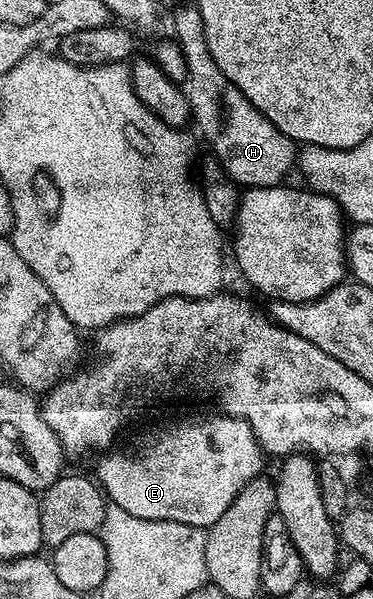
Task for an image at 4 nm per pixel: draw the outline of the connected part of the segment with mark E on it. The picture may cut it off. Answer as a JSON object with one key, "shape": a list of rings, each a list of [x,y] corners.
{"shape":[[[223,414],[176,424],[173,428],[166,429],[157,440],[150,441],[145,448],[138,449],[133,456],[123,456],[116,451],[101,455],[101,460],[96,464],[96,474],[94,473],[105,497],[115,507],[126,510],[126,514],[134,514],[134,518],[182,522],[186,526],[205,530],[222,517],[234,498],[238,497],[238,492],[251,479],[265,471],[266,463],[264,449],[258,438],[254,438],[254,430],[250,430],[248,423],[237,416]]]}

